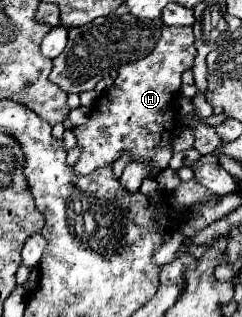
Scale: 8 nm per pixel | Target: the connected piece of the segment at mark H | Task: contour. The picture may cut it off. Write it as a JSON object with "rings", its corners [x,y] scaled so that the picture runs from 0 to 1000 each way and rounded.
{"rings":[[[674,82],[665,120],[616,177],[500,208],[467,271],[417,297],[376,341],[368,379],[343,397],[302,404],[318,461],[335,467],[302,543],[360,555],[401,530],[434,530],[492,505],[508,479],[533,479],[550,511],[632,511],[640,524],[607,562],[649,562],[649,549],[698,524],[715,492],[707,454],[731,410],[723,366],[707,366],[707,322],[740,297],[756,221],[798,208],[806,170],[789,82]]]}

